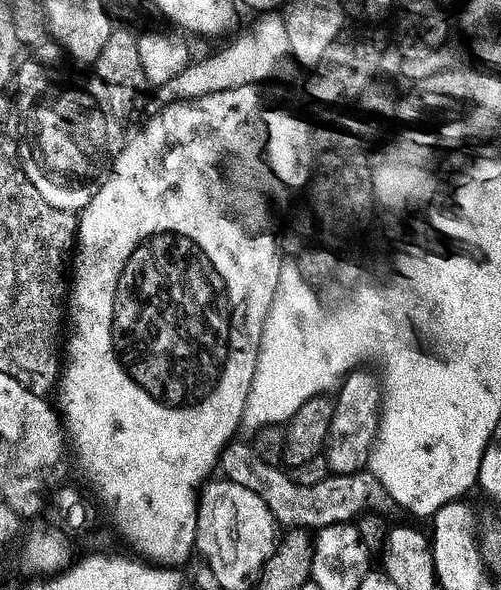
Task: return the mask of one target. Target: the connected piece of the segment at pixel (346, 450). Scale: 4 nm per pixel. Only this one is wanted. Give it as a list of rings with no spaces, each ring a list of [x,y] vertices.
[[[356,371],[350,374],[341,385],[335,397],[335,415],[331,419],[331,431],[325,444],[329,468],[334,474],[360,473],[368,470],[369,460],[374,449],[378,448],[381,430],[381,407],[383,385],[369,371]]]

